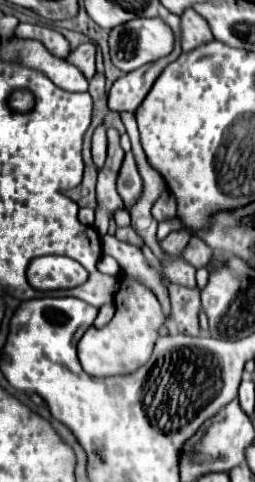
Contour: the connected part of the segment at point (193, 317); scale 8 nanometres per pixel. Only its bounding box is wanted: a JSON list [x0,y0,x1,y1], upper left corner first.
[168,283,200,335]

